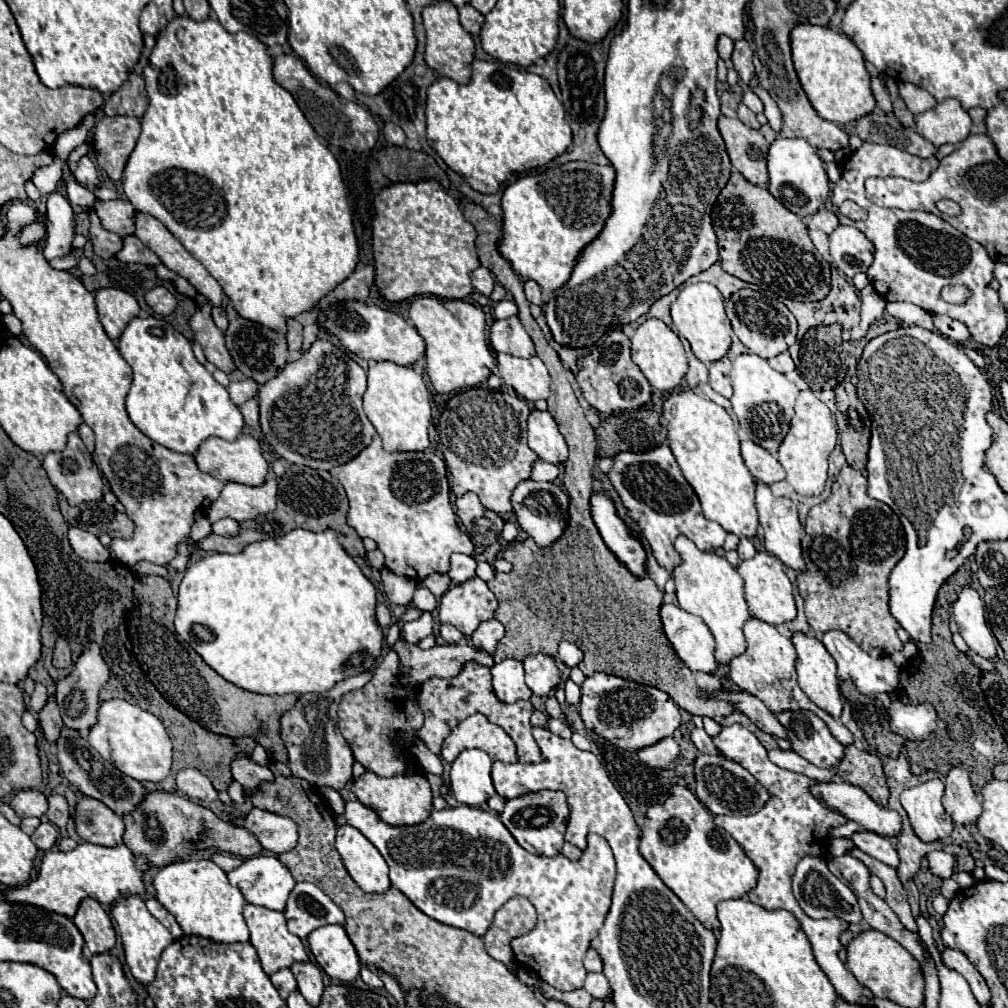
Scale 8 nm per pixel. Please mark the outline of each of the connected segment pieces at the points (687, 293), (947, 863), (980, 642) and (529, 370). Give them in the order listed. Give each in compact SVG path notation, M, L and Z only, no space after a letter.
M708 282L688 284L680 290L678 298L672 304L672 320L676 330L690 342L692 352L704 364L716 362L718 358L726 356L732 344L733 330L730 320L724 312L724 300L716 286Z
M936 850L936 852L930 852L928 856L928 864L930 864L930 872L936 876L936 878L950 878L954 874L954 856L944 852L944 850Z
M970 584L964 586L954 600L952 616L960 628L960 636L970 646L970 650L982 658L994 658L998 654L996 638L984 618L984 602Z
M498 354L498 372L508 386L516 390L516 394L528 402L546 400L550 396L550 376L544 362L538 356L532 358L516 358L510 354Z

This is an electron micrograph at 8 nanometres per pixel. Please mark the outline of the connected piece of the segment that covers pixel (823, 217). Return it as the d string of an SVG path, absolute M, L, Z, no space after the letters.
M826 208L818 210L818 214L814 214L808 224L809 230L822 230L826 234L832 234L834 228L838 226L838 218L834 212L828 212Z

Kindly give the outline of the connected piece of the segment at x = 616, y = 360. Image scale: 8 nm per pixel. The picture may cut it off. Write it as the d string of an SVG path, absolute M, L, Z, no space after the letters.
M612 330L606 334L598 348L592 348L592 352L582 360L582 370L576 376L576 382L590 406L594 406L602 416L620 414L624 410L636 410L650 402L652 388L642 374L642 370L632 362L630 356L630 340L624 332Z

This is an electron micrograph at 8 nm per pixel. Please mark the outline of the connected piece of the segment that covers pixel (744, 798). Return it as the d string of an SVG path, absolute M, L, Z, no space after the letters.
M698 754L694 760L694 774L696 774L696 796L712 814L750 816L756 814L760 808L764 808L766 802L772 798L772 794L746 768L742 768L738 762L720 756Z

